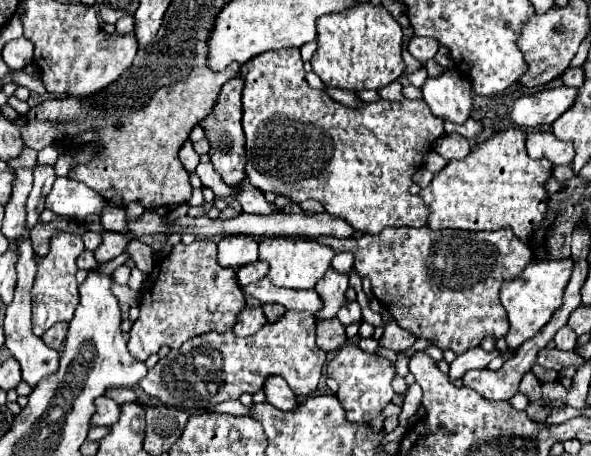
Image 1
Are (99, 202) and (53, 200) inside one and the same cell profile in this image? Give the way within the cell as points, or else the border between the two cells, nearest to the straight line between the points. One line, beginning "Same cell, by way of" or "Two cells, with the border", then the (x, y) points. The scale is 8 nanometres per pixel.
Same cell, by way of (76, 201)

